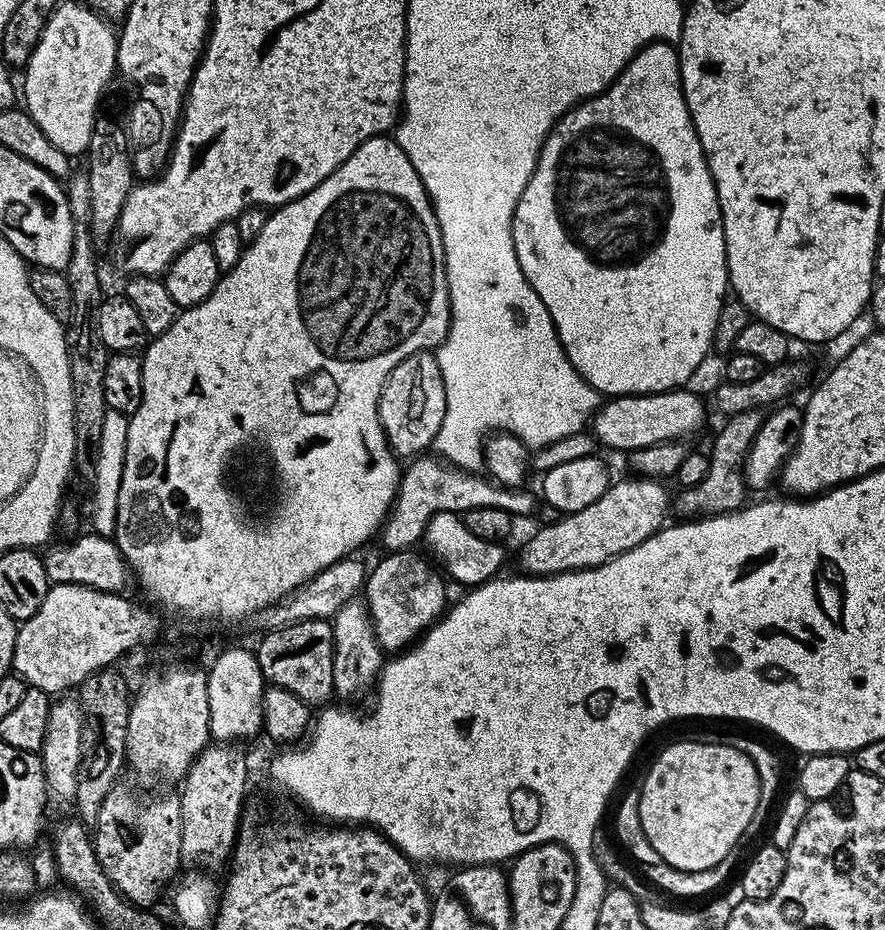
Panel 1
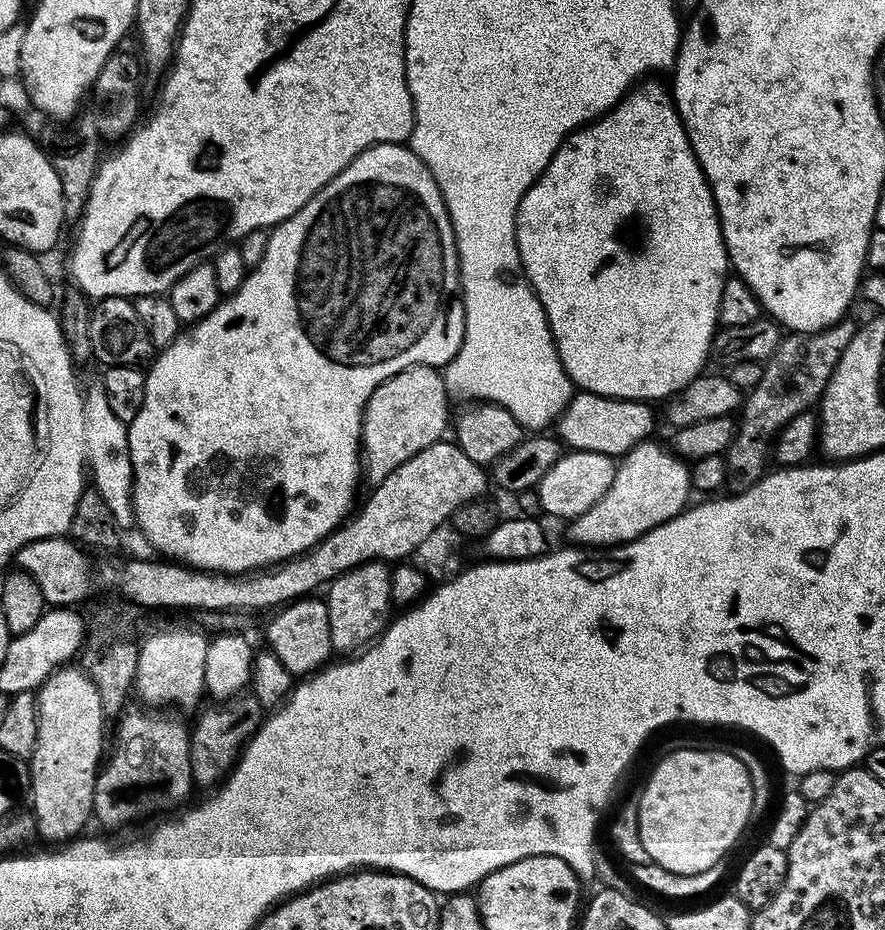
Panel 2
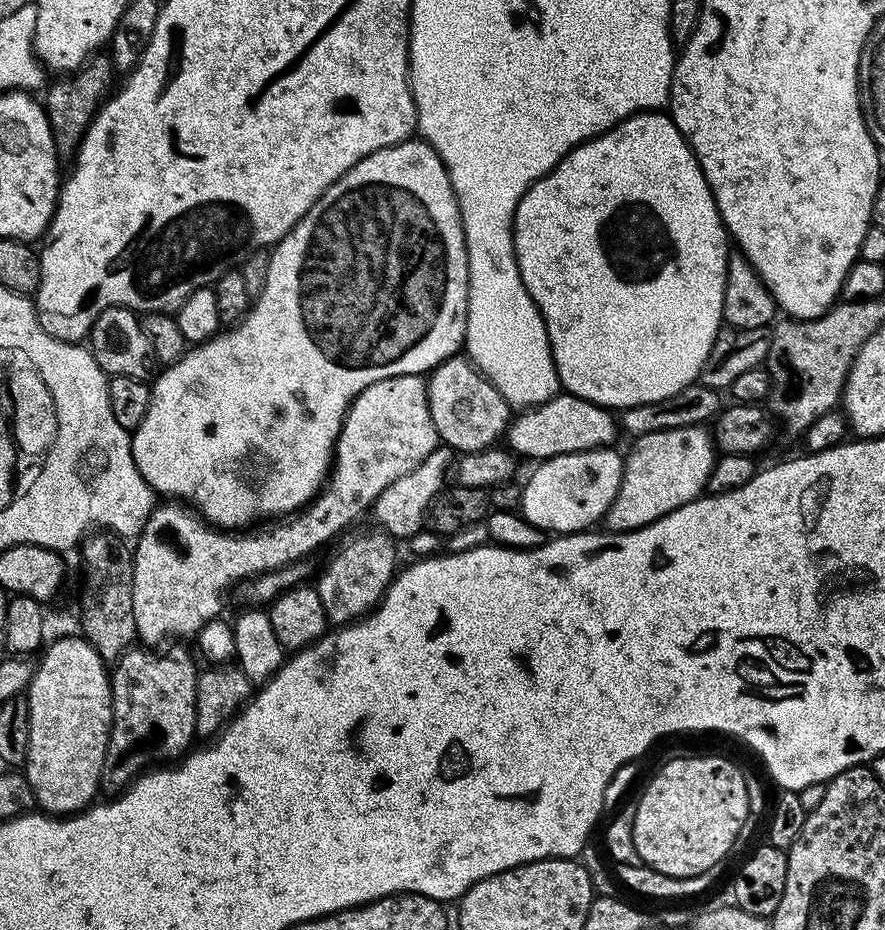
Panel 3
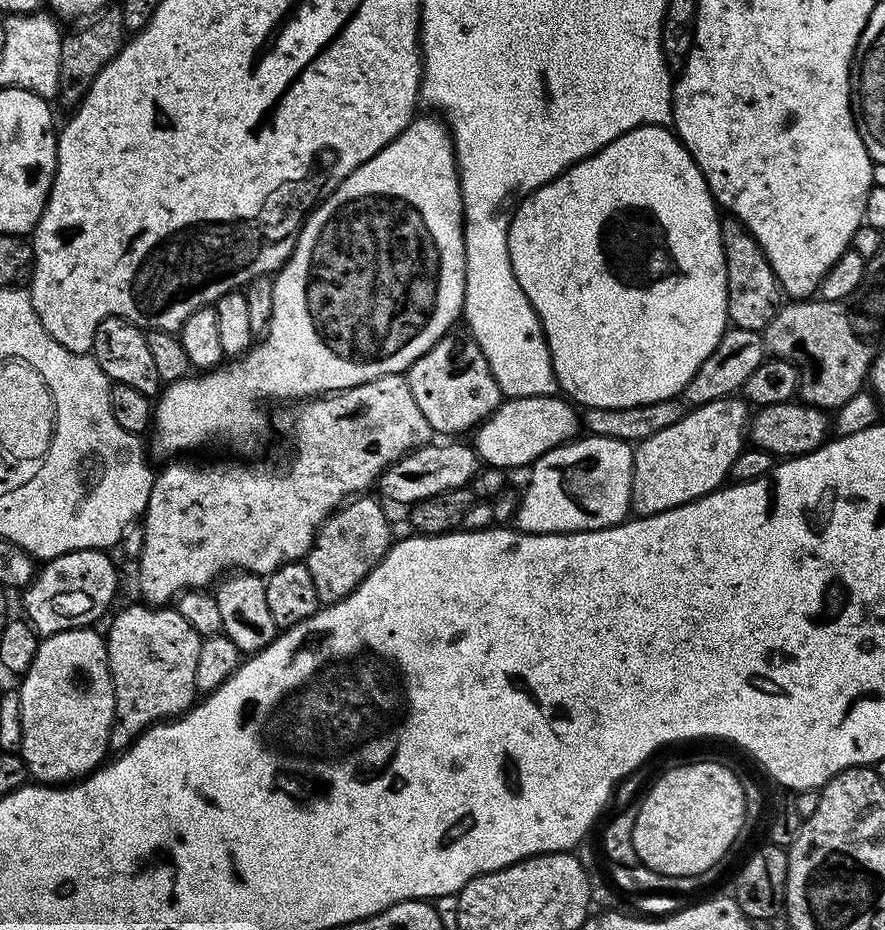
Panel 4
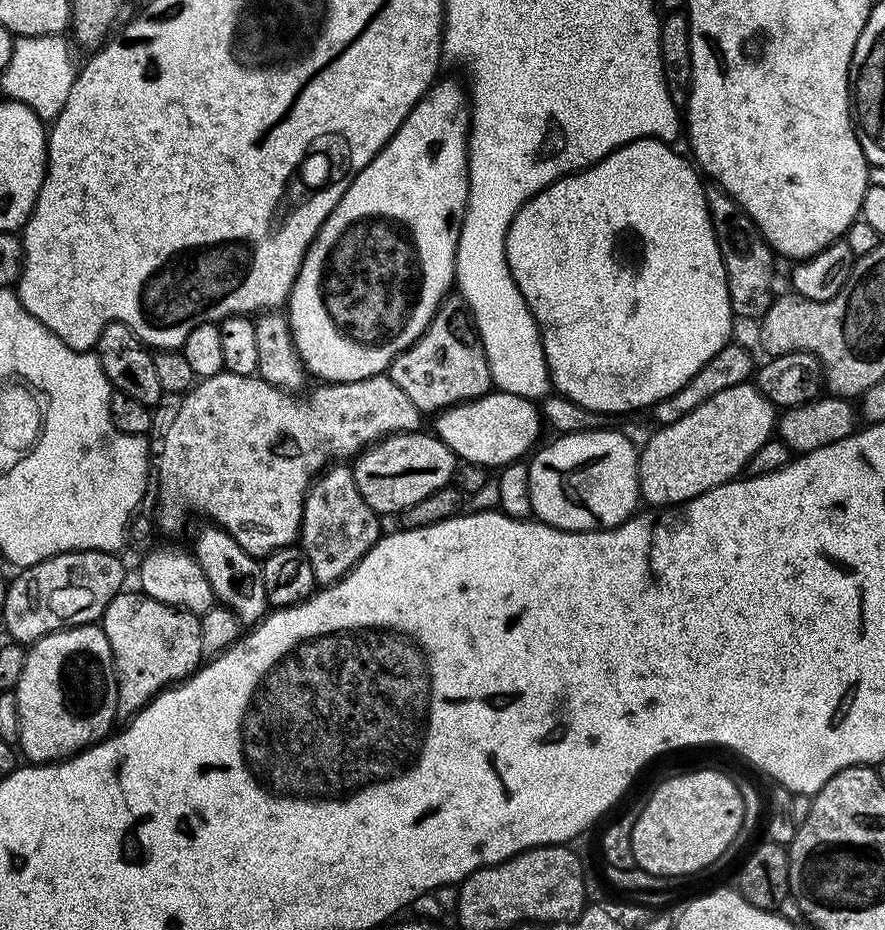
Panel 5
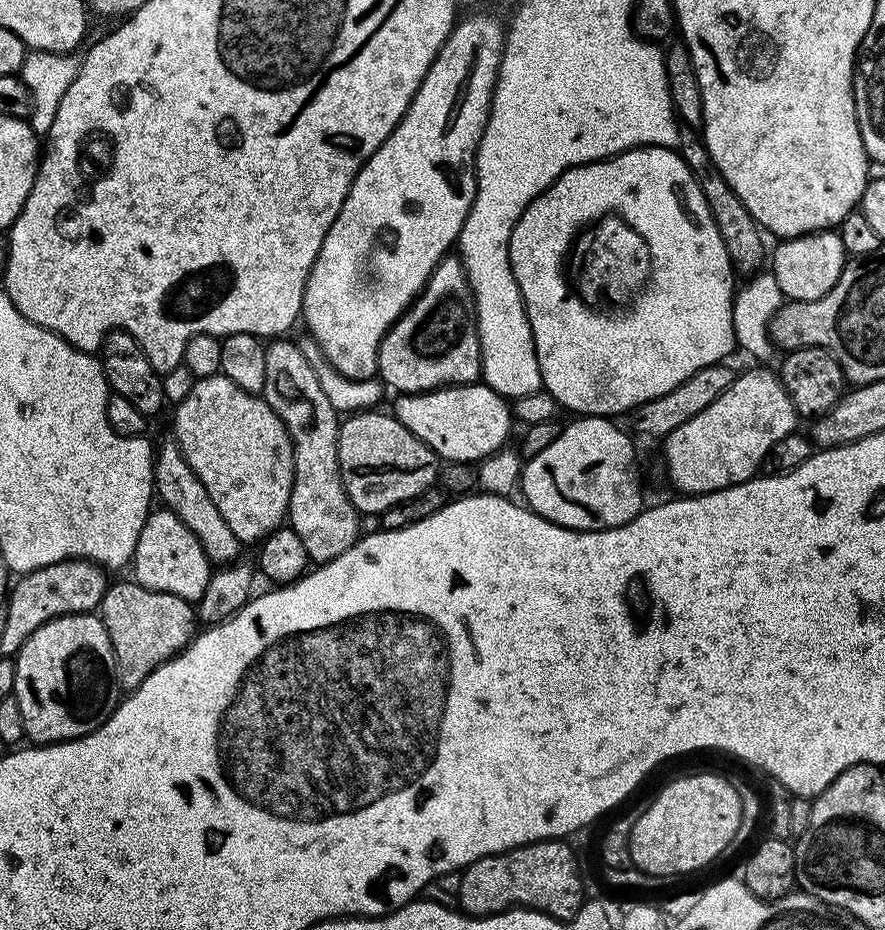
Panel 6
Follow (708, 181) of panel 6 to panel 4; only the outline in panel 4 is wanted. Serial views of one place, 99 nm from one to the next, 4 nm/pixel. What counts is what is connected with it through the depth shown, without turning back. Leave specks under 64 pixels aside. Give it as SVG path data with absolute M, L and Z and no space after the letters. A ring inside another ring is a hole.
M728 214L721 219L722 250L726 262L726 310L731 327L763 333L782 306L782 289L762 246L741 220Z

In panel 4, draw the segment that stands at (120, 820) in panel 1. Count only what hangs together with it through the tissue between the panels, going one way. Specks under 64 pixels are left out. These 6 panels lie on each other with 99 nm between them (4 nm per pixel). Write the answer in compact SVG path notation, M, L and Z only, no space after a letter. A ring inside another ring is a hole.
M128 604L106 631L108 669L114 686L114 718L109 749L123 750L154 724L184 715L197 703L194 674L202 637L172 606Z

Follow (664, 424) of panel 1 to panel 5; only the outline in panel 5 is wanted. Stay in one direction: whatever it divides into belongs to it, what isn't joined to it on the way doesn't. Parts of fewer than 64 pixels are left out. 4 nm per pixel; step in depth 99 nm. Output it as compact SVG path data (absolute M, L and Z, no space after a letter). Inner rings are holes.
M499 390L488 392L477 400L467 400L465 404L456 404L452 408L443 409L435 420L435 436L442 442L446 442L446 446L450 446L453 454L465 464L483 464L489 470L523 461L537 447L536 439L540 436L540 428L542 429L542 412L533 401L522 398L518 394Z

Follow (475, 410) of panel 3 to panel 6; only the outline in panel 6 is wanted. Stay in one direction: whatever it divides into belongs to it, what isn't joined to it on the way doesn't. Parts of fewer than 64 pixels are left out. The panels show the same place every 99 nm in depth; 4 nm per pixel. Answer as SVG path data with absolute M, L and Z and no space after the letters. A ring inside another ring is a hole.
M459 259L441 260L424 283L424 291L412 301L412 307L392 325L380 343L376 371L379 379L396 394L433 392L435 388L471 384L481 379L476 299L468 281L468 271Z

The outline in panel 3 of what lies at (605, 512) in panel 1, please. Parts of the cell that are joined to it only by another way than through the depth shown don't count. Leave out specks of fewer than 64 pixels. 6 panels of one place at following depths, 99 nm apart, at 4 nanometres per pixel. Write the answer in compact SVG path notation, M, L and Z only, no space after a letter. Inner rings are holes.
M704 426L662 430L658 434L635 437L631 443L632 449L623 457L624 473L618 494L603 518L609 532L645 528L691 500L699 500L707 489L710 470L718 455L713 433Z

